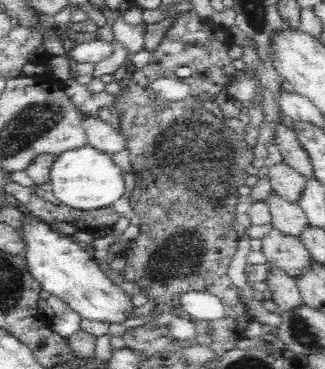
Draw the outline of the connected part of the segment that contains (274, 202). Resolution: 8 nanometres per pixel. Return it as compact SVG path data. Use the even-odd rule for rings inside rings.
M271 190L264 199L264 203L269 207L273 226L287 235L299 237L303 225L309 223L302 208L298 205L298 201L291 202Z

